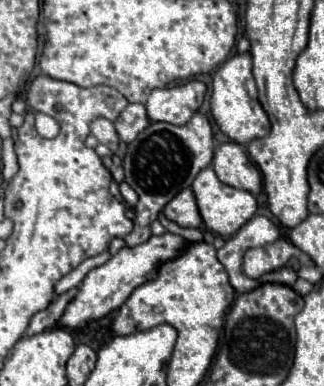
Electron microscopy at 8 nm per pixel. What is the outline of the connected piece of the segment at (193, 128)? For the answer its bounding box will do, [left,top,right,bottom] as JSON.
[123,114,213,246]

